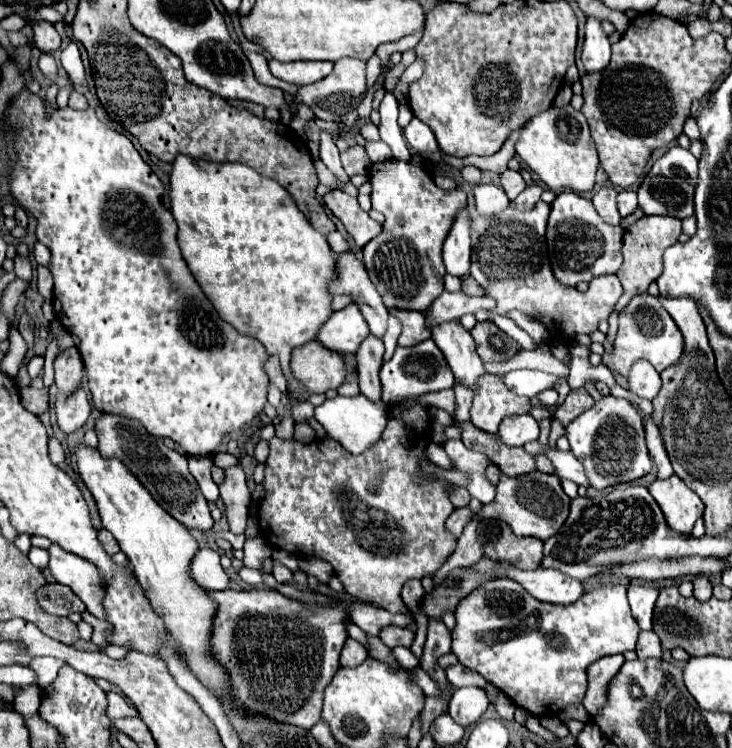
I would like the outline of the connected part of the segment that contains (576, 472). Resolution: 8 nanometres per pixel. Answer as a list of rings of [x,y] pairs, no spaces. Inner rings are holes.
[[[541,421],[541,427],[543,429],[541,429],[541,435],[539,435],[537,441],[541,445],[543,455],[551,461],[551,465],[555,469],[555,475],[559,479],[569,479],[569,481],[573,481],[577,485],[589,487],[589,481],[585,477],[585,471],[583,471],[581,461],[577,461],[577,457],[571,451],[559,451],[555,447],[549,447],[549,439],[547,439],[549,429],[545,429],[545,427],[549,427],[549,421]]]

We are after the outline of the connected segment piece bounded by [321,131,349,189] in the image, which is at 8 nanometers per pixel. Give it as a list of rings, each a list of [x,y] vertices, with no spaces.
[[[321,131],[321,161],[337,177],[339,189],[341,189],[349,181],[349,175],[343,171],[341,159],[339,159],[339,149],[335,147],[335,143],[327,131]]]

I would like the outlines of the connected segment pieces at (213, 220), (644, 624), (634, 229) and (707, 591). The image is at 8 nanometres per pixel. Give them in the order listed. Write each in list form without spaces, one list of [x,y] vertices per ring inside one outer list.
[[[177,155],[177,159],[173,161],[171,175],[169,175],[169,185],[171,185],[171,193],[169,193],[171,207],[169,209],[171,209],[171,215],[175,217],[175,221],[179,221],[179,249],[183,253],[183,259],[187,261],[193,277],[201,285],[203,293],[213,303],[213,307],[221,315],[221,319],[225,319],[227,323],[231,323],[233,327],[237,327],[237,331],[259,339],[265,345],[267,355],[279,355],[281,367],[283,367],[283,371],[287,375],[289,389],[301,391],[303,387],[299,385],[299,381],[295,381],[291,377],[291,371],[289,371],[291,351],[293,351],[293,347],[299,347],[299,345],[303,345],[307,341],[313,341],[315,335],[317,335],[317,331],[319,331],[319,327],[331,315],[331,295],[327,291],[327,283],[329,283],[329,279],[335,277],[335,271],[333,271],[335,269],[333,267],[335,265],[335,255],[333,255],[333,251],[331,251],[325,235],[321,235],[315,227],[309,225],[309,221],[301,215],[301,211],[297,209],[297,205],[293,203],[293,199],[287,195],[287,191],[277,181],[259,175],[257,171],[253,171],[247,165],[239,165],[239,163],[209,163],[209,161],[201,161],[201,159]]]
[[[631,585],[627,589],[627,597],[629,597],[633,619],[639,623],[639,627],[643,631],[651,629],[653,607],[655,607],[657,595],[659,595],[659,591],[655,587],[651,587],[651,585]]]
[[[645,215],[635,225],[631,225],[623,235],[623,265],[621,271],[617,271],[617,277],[623,285],[623,295],[615,307],[615,311],[623,311],[623,307],[631,301],[631,297],[645,293],[647,287],[661,275],[661,255],[663,251],[677,243],[677,237],[681,235],[681,221],[677,217],[663,217],[663,215]]]
[[[695,577],[693,587],[695,587],[693,595],[695,595],[699,601],[707,601],[707,599],[711,597],[711,583],[709,583],[707,577]]]

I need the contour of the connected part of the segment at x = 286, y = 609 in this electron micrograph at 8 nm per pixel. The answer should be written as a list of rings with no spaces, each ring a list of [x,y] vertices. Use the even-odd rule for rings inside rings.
[[[225,589],[211,595],[219,605],[213,625],[213,653],[229,671],[235,703],[245,711],[273,717],[279,723],[311,729],[321,719],[323,691],[339,669],[339,653],[347,639],[347,623],[351,621],[349,611],[341,605],[321,607],[289,599],[275,589]]]

